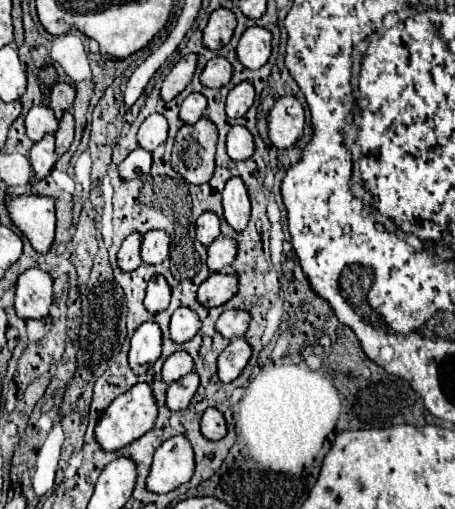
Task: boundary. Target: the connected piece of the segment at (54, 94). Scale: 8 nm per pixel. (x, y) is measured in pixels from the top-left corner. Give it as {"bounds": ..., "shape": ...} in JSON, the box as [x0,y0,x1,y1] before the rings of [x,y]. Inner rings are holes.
{"bounds":[51,82,75,120],"shape":[[[57,82],[51,90],[51,108],[57,116],[57,120],[61,120],[63,112],[69,110],[73,106],[73,100],[75,100],[75,88],[67,82]]]}

